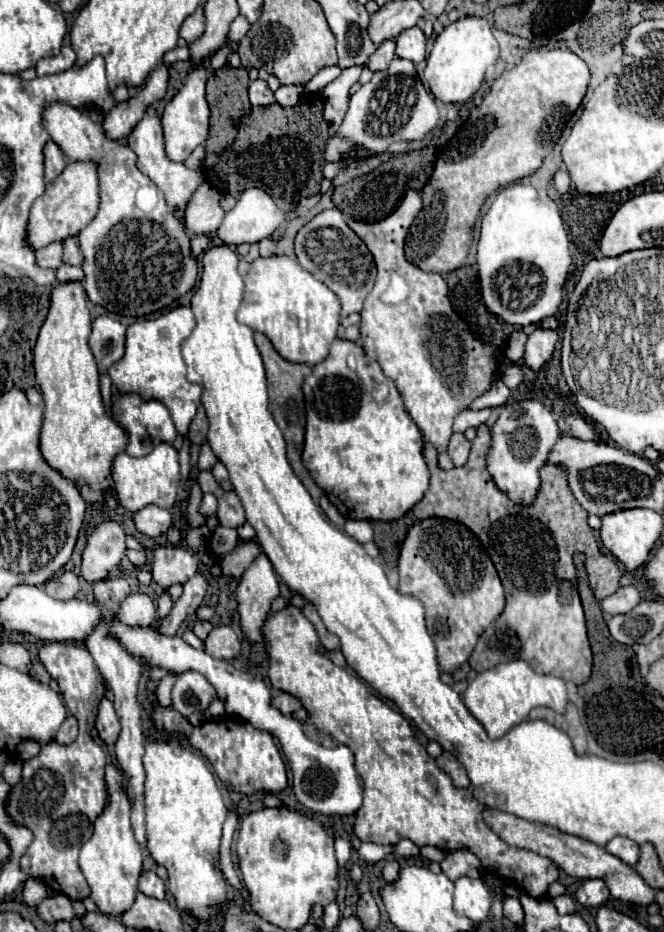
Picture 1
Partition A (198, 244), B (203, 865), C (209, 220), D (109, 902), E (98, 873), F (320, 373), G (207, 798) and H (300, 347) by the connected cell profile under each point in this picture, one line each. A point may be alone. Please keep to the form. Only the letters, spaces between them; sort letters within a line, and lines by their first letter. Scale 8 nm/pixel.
A
B G
C
D E
F
H

